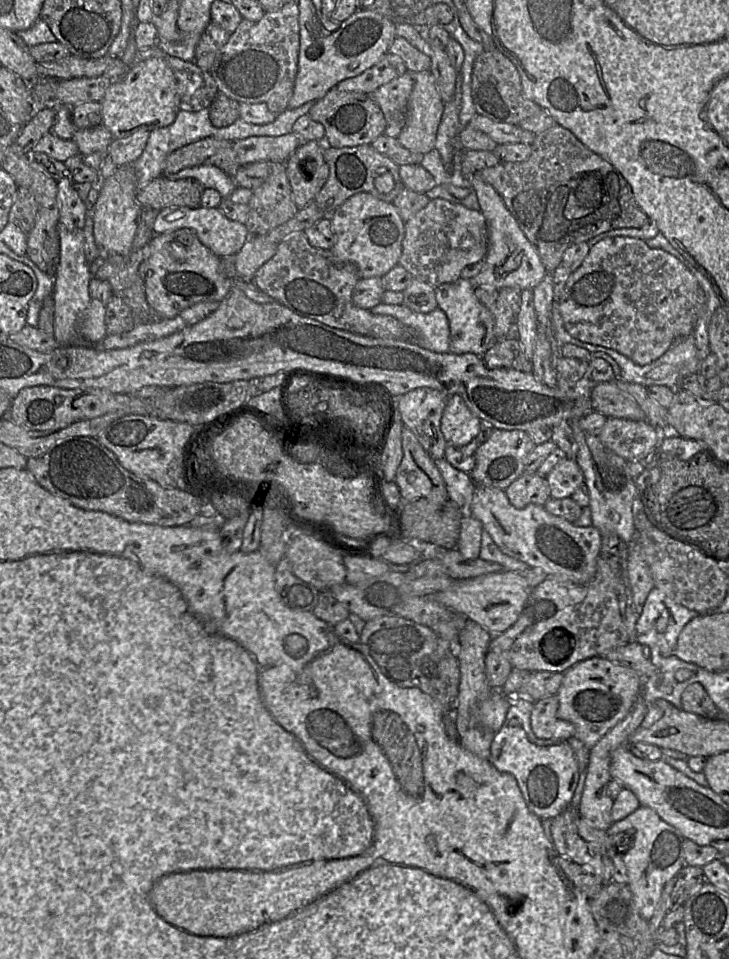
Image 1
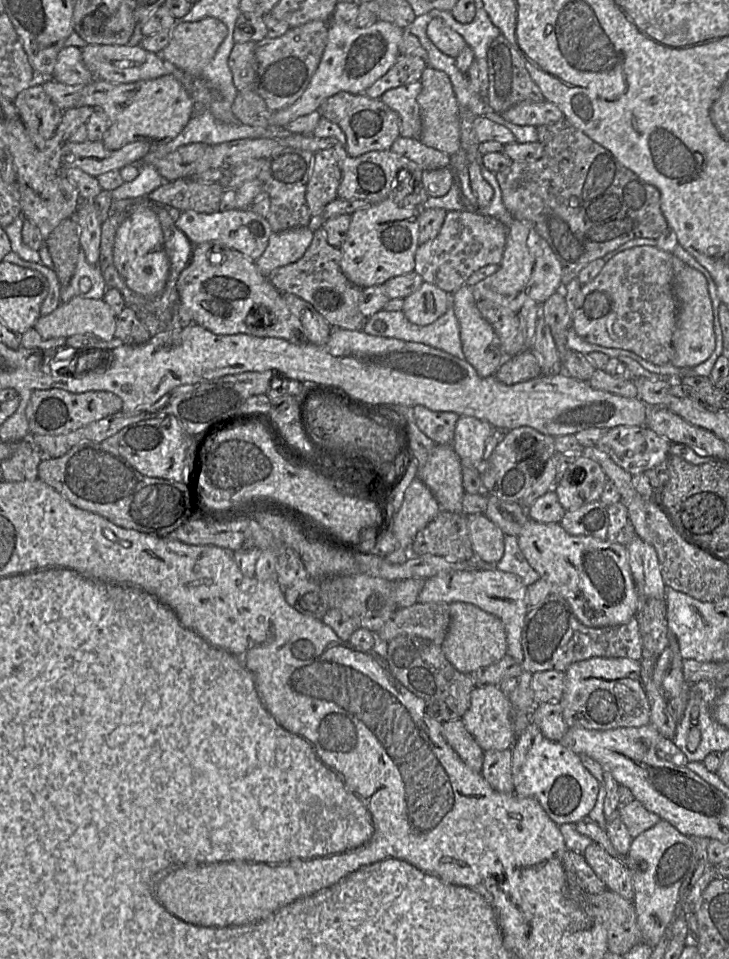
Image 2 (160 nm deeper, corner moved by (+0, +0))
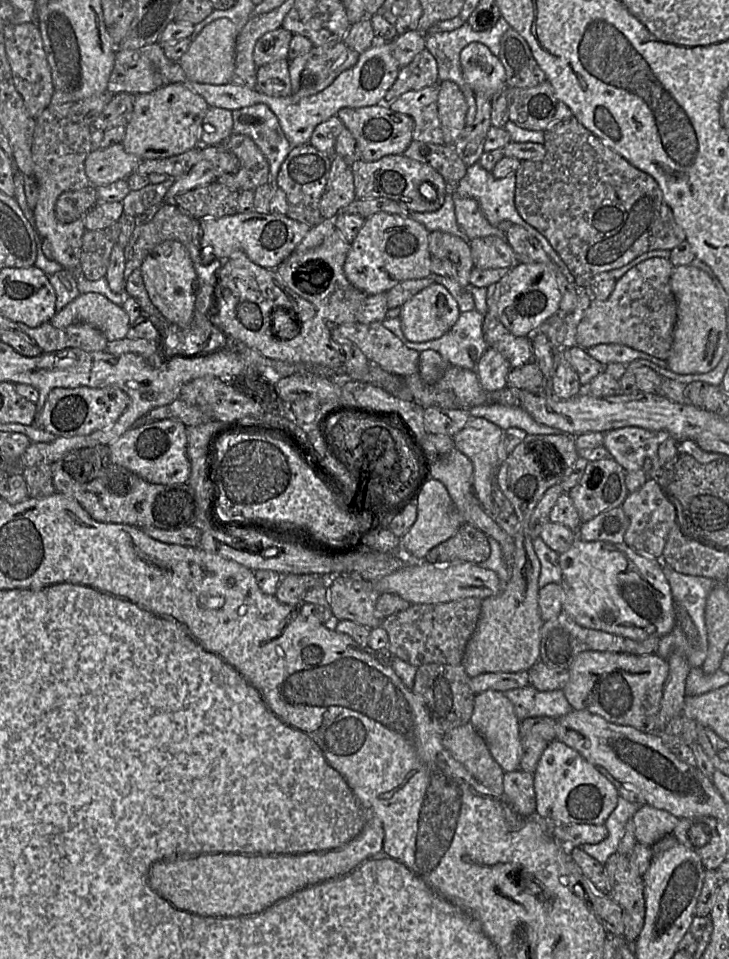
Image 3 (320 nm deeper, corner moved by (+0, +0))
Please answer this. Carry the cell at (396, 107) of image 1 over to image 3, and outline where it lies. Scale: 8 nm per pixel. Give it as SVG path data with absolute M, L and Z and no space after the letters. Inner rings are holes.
M437 83L419 90L405 92L392 102L383 100L379 105L412 117L414 121L413 140L444 144L438 116L438 95L439 85Z

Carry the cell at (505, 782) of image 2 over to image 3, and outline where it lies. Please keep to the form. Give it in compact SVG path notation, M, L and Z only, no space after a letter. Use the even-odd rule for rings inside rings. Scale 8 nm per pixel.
M521 769L505 772L503 791L520 814L532 815L536 813L533 774Z

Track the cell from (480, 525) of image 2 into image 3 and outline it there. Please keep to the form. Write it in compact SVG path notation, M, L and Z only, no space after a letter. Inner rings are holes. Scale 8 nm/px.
M471 416L463 429L454 437L454 447L467 456L473 464L472 488L483 510L493 519L496 514L492 499L492 483L498 468L498 447L503 430L491 421L477 416Z

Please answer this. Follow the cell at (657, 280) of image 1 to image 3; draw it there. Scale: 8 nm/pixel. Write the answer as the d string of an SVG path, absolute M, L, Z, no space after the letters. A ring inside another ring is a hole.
M653 257L630 268L616 281L607 300L591 301L577 327L576 345L588 349L599 344L621 344L667 360L677 319L676 300L670 287L674 267L669 259Z

